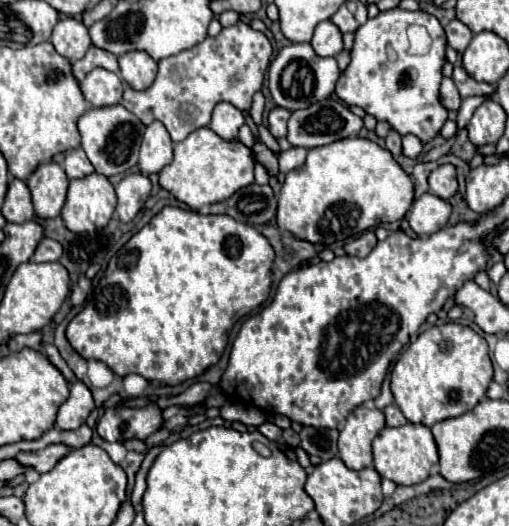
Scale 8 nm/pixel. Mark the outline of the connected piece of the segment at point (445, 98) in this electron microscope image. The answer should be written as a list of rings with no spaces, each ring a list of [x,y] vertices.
[[[443,78],[443,82],[441,82],[441,104],[443,104],[447,110],[459,110],[459,106],[461,106],[459,90],[457,90],[457,86],[453,84],[451,78]]]

